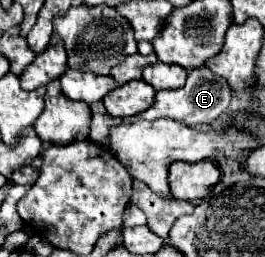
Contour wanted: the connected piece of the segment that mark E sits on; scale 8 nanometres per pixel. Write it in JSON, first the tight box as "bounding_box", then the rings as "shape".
{"bounding_box":[124,66,232,127],"shape":[[[202,66],[202,68],[196,68],[190,72],[184,88],[160,90],[154,98],[154,104],[146,112],[124,118],[124,122],[134,122],[136,118],[144,118],[149,121],[158,120],[158,118],[171,118],[190,127],[210,124],[212,120],[216,120],[220,114],[224,114],[228,110],[230,100],[232,100],[232,90],[228,90],[228,82],[224,82],[224,78],[216,78],[206,66]]]}

